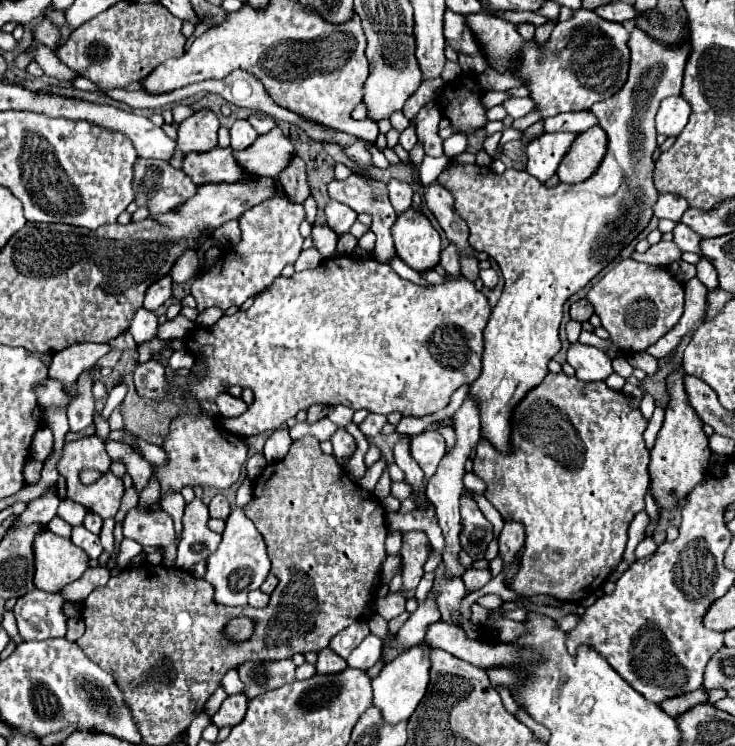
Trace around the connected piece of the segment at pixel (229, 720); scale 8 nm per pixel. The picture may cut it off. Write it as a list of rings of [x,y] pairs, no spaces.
[[[245,694],[227,696],[225,702],[221,704],[219,712],[211,717],[211,722],[215,724],[217,728],[235,726],[235,724],[239,724],[239,722],[243,720],[245,710],[247,710],[247,698],[245,698]]]

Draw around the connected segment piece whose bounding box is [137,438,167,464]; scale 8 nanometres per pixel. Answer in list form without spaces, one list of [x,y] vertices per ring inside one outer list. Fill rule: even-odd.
[[[137,438],[137,448],[143,452],[143,458],[149,460],[151,464],[157,464],[157,462],[165,462],[165,450],[161,450],[159,446],[151,446],[151,444],[145,444],[141,442],[141,438]]]

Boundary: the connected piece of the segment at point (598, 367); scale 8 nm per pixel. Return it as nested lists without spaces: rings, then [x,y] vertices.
[[[581,342],[569,346],[567,362],[575,368],[575,376],[583,382],[601,382],[613,374],[611,358],[605,352]]]

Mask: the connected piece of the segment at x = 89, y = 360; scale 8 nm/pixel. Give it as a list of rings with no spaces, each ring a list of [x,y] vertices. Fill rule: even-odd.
[[[75,344],[69,346],[61,352],[53,354],[53,362],[49,366],[49,378],[61,382],[63,386],[71,386],[75,384],[75,380],[79,378],[81,370],[87,370],[89,366],[97,364],[97,360],[105,354],[109,354],[113,348],[109,344]]]

